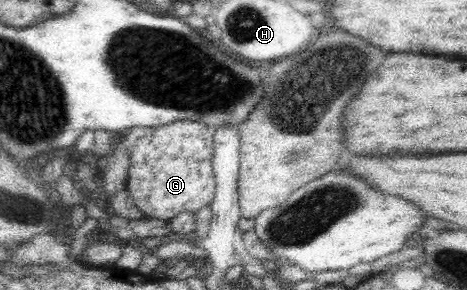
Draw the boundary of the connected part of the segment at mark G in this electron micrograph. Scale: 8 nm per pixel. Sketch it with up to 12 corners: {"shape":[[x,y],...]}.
{"shape":[[134,127],[126,190],[148,219],[212,205],[214,135]]}

